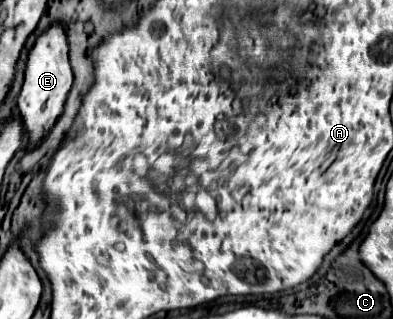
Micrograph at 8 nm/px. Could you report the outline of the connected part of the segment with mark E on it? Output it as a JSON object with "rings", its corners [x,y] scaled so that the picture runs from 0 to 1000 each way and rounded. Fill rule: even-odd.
{"rings":[[[140,75],[120,94],[120,107],[109,100],[94,119],[69,182],[64,263],[48,301],[48,357],[69,420],[69,458],[64,458],[69,470],[84,470],[89,458],[99,458],[109,433],[125,420],[125,408],[140,395],[140,382],[160,357],[165,313],[181,270],[186,270],[186,219],[170,176],[170,119],[165,119],[160,82]]]}

